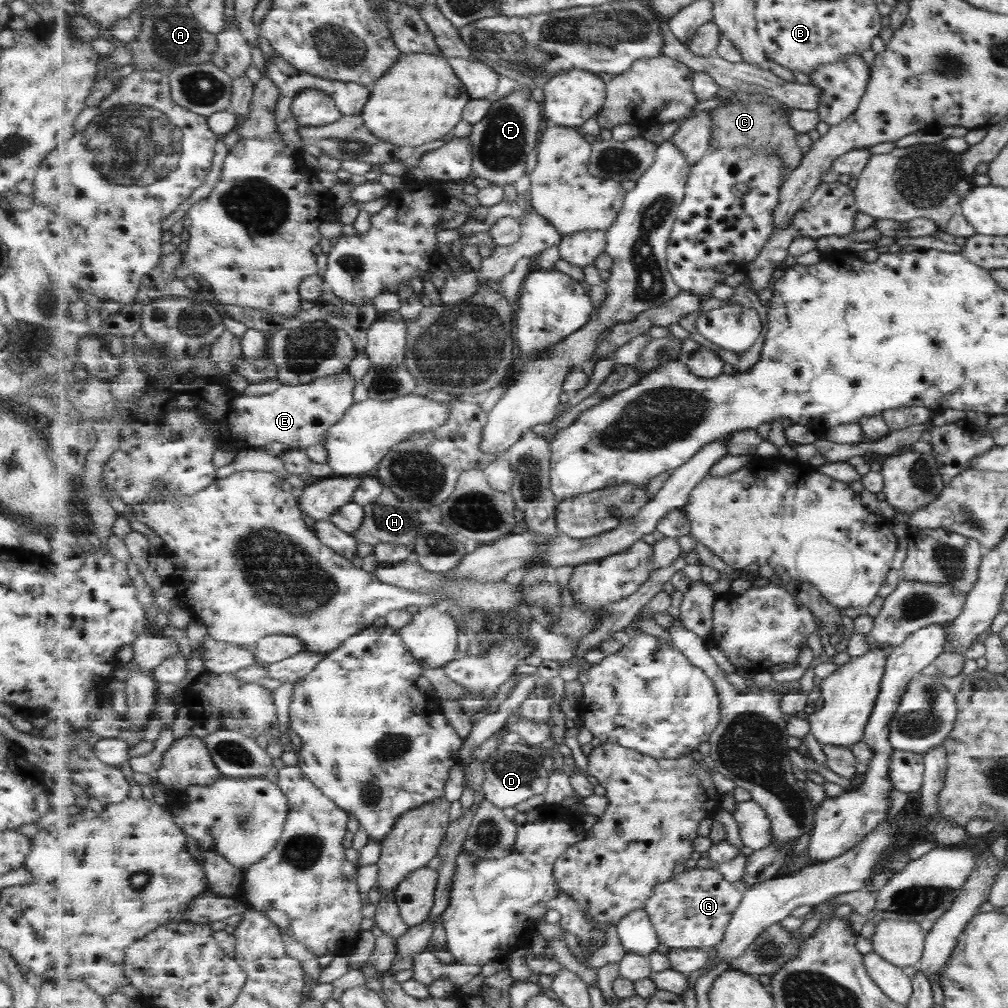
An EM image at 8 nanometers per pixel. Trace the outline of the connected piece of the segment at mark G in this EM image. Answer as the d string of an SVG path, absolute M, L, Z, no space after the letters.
M684 869L671 880L658 885L645 904L645 912L659 935L659 942L670 948L716 947L723 939L733 913L742 904L741 894L719 869Z

